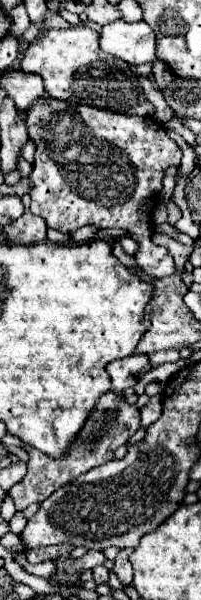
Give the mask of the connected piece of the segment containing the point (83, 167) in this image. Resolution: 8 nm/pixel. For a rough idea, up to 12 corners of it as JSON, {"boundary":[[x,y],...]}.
{"boundary":[[38,100],[30,212],[124,228],[174,274],[140,204],[182,150],[146,116]]}

